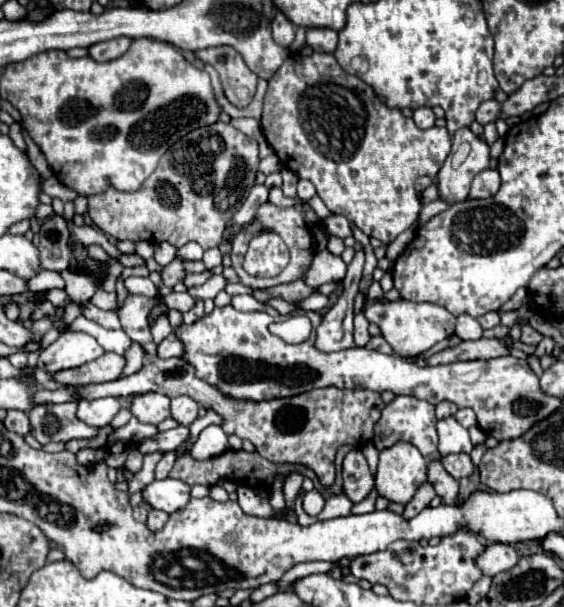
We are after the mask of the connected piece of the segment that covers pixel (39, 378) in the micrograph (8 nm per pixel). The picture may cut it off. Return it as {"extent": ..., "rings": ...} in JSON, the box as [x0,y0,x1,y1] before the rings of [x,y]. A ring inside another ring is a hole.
{"extent":[34,368,68,390],"rings":[[[34,368],[34,378],[36,378],[36,382],[38,382],[38,384],[40,384],[42,388],[48,388],[48,390],[58,390],[58,388],[68,388],[68,386],[62,386],[62,384],[54,382],[52,374],[48,374],[48,372],[44,372],[44,370],[38,370],[38,368]]]}

